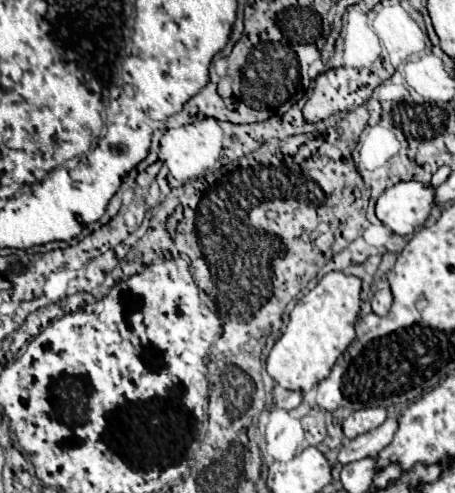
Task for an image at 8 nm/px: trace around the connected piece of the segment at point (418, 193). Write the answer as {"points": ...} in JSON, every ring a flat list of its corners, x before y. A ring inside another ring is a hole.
{"points":[[398,182,376,202,376,216,398,236,414,234,432,210,432,194,434,188,422,182]]}

